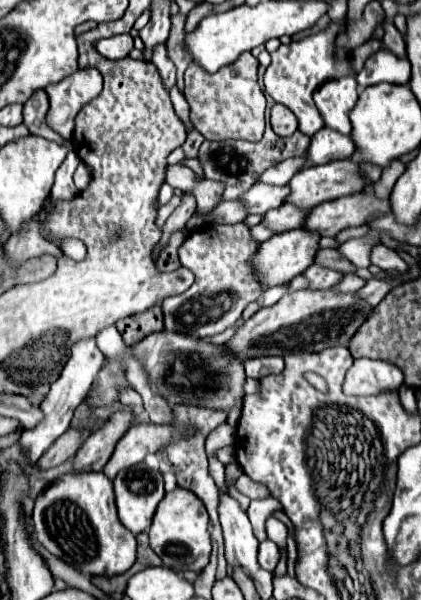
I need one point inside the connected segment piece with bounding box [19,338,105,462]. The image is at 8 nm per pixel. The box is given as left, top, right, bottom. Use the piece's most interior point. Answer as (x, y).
(69, 390)

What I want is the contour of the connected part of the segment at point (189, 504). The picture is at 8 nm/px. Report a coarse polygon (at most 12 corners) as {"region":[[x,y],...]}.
{"region":[[177,486],[157,506],[149,544],[171,570],[211,554],[203,502]]}

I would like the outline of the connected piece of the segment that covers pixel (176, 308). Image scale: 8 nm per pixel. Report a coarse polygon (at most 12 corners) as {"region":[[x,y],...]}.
{"region":[[245,224],[179,248],[195,274],[163,300],[165,330],[205,338],[261,298]]}

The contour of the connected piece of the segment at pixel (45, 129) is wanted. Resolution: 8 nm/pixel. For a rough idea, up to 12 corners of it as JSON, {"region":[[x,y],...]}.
{"region":[[37,90],[23,104],[23,124],[31,134],[63,142],[45,124],[49,102]]}

